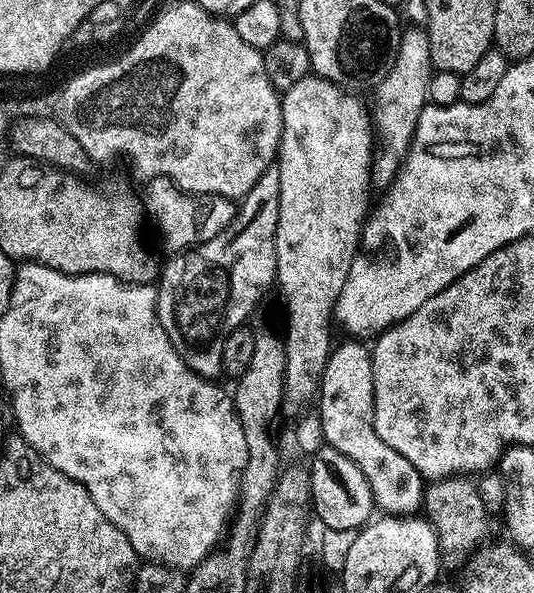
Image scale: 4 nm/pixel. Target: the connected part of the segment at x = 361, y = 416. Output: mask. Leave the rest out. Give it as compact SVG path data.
M356 338L346 342L337 343L328 353L324 373L320 375L318 415L325 445L349 456L362 470L370 486L372 503L381 513L411 517L421 511L426 481L394 446L382 442L374 422L374 370L369 345Z

